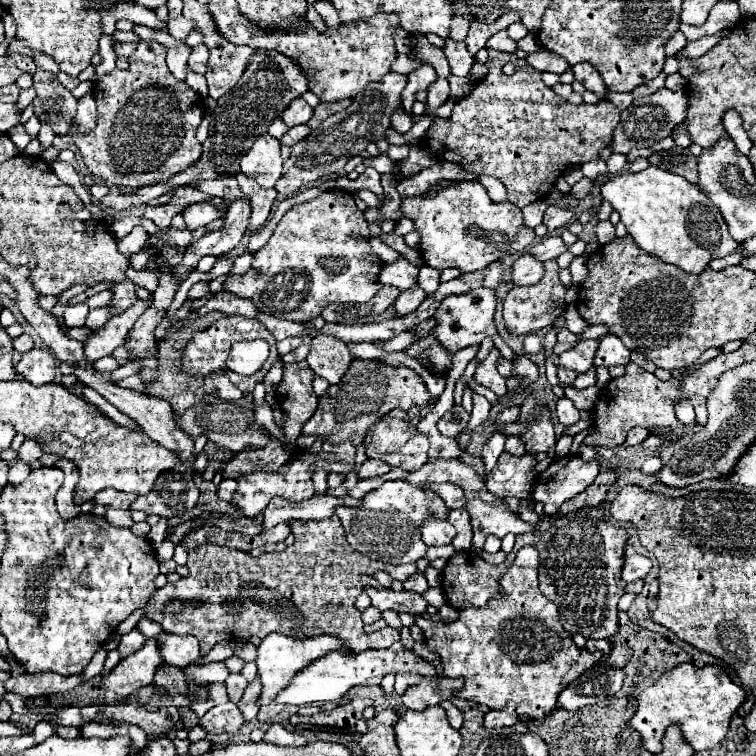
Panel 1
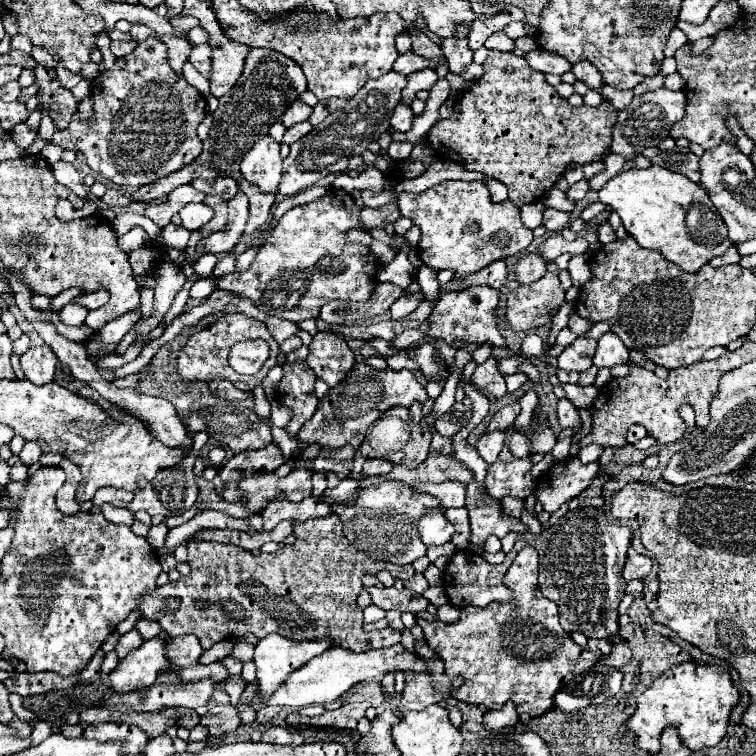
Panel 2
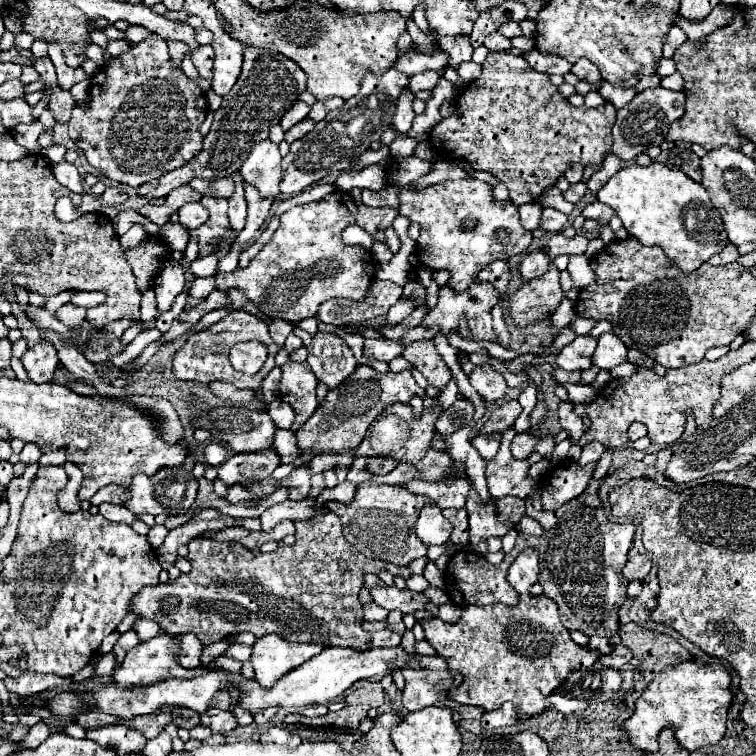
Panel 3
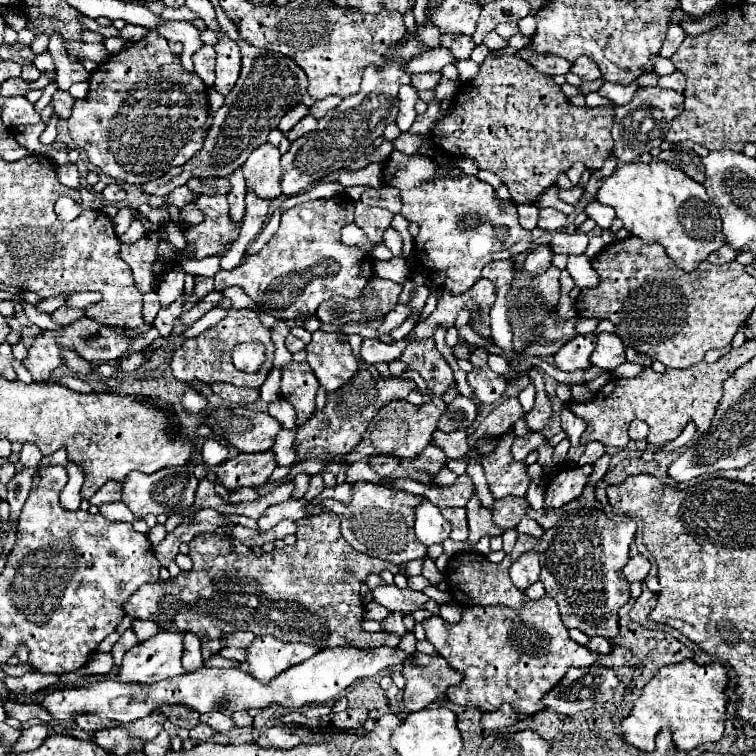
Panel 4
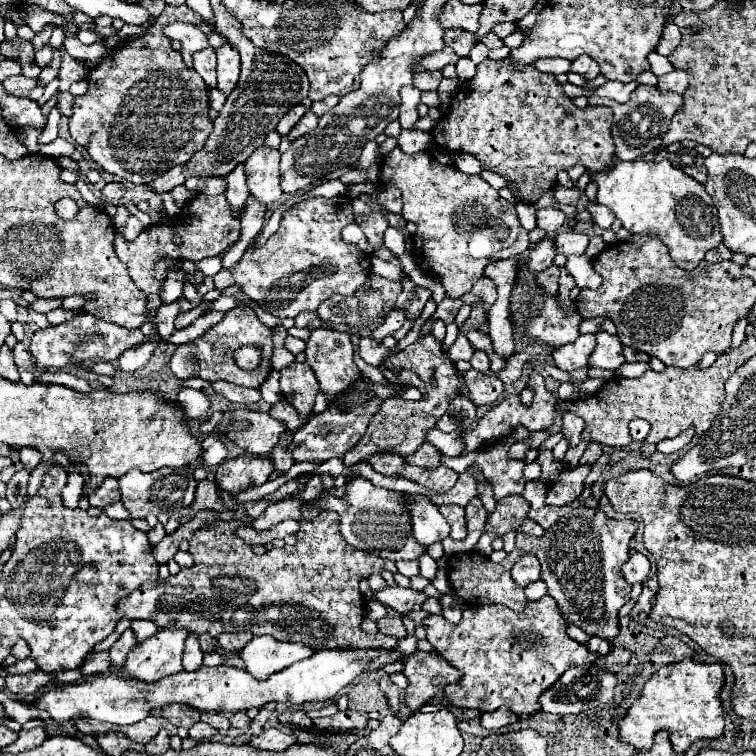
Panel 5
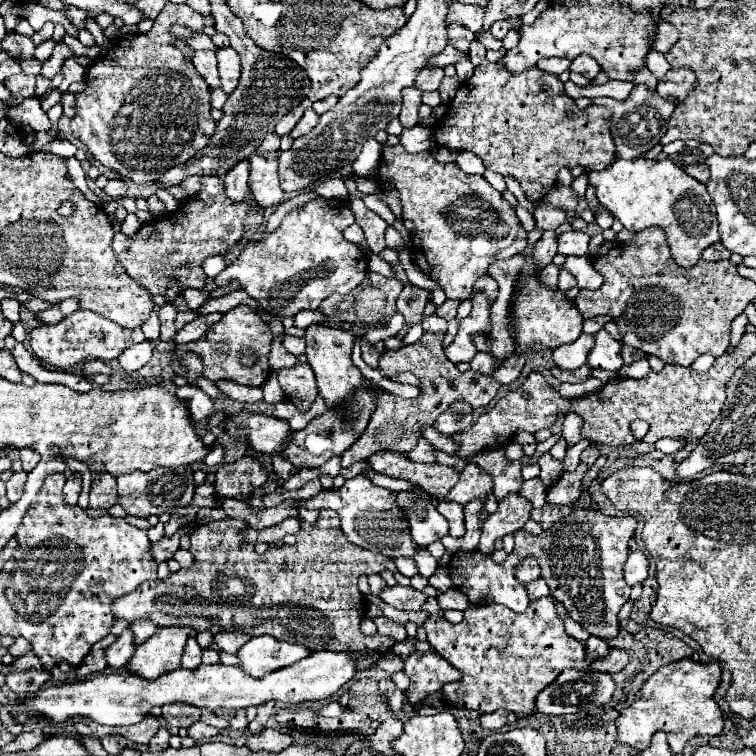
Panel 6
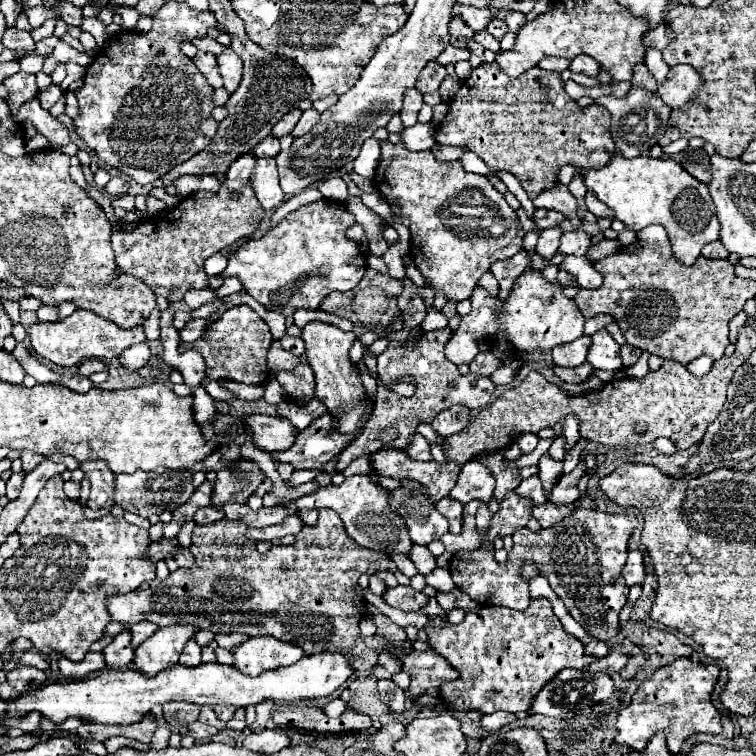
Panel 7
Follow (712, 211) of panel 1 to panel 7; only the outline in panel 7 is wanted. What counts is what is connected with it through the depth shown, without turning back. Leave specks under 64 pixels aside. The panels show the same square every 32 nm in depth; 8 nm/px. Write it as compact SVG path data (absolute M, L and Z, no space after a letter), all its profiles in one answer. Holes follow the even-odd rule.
M616 154L608 166L604 166L602 170L586 170L584 172L584 182L588 190L594 190L596 198L600 202L604 202L612 212L616 212L616 218L620 222L624 222L624 226L628 230L642 230L650 224L660 224L666 228L666 232L670 234L670 244L672 244L672 254L676 256L678 262L682 262L684 266L692 266L696 262L696 258L700 256L700 250L718 240L718 218L714 212L714 202L708 194L706 184L698 182L696 178L692 178L680 164L676 164L672 158L660 160L660 158L648 158L648 156L638 156L638 158L624 158L620 154Z

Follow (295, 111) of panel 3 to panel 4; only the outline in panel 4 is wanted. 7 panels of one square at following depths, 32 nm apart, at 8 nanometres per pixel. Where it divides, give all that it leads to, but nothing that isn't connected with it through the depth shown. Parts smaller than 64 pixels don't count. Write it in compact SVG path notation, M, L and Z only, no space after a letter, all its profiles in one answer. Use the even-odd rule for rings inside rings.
M298 102L298 104L296 104L292 110L288 110L288 114L284 114L284 118L280 120L278 128L280 128L280 130L286 134L286 132L288 132L288 130L290 130L290 128L296 124L296 122L300 122L300 120L302 120L302 118L308 114L308 110L310 110L310 108L308 108L306 104Z

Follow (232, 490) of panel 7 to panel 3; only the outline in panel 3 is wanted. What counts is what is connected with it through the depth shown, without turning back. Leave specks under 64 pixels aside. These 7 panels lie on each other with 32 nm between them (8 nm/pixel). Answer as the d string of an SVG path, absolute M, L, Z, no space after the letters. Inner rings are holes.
M270 446L252 454L234 454L222 466L218 466L218 478L226 486L244 484L252 478L266 478L280 466L278 452Z

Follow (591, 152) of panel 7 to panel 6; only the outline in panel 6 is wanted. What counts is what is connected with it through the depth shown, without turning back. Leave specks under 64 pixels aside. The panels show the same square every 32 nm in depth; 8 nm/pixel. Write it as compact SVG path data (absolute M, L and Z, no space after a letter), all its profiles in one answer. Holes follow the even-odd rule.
M484 60L476 68L474 76L458 88L454 100L450 102L450 112L450 118L442 118L434 126L436 144L452 150L468 150L476 154L488 170L502 176L512 176L530 202L536 202L548 190L552 190L552 186L556 186L560 168L584 166L588 172L598 172L604 170L604 166L610 166L616 158L610 136L612 110L604 106L588 106L580 110L574 100L566 96L564 84L556 74L536 70L536 66L520 74L510 74L502 62Z

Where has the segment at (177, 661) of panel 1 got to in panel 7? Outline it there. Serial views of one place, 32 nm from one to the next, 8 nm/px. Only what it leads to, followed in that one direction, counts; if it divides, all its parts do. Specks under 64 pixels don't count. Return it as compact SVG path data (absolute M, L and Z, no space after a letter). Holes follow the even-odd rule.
M188 640L188 644L184 646L184 652L180 656L180 664L188 667L195 667L200 665L200 652L202 648L196 644L196 640Z

